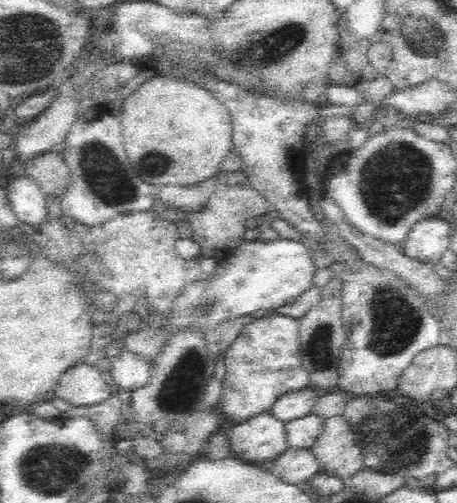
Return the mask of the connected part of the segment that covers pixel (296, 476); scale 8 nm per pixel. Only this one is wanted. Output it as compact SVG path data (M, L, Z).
M289 447L281 456L269 462L273 468L266 468L271 475L285 480L285 483L305 486L320 471L315 455L308 448Z

